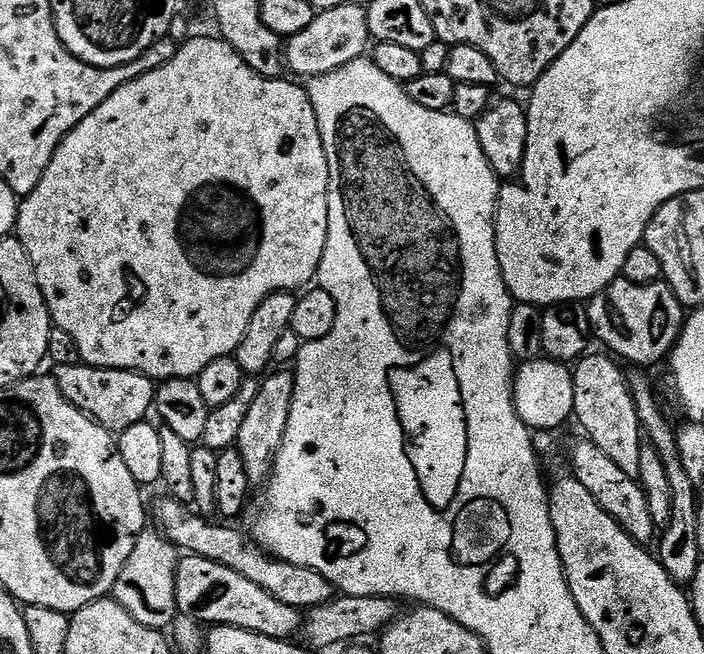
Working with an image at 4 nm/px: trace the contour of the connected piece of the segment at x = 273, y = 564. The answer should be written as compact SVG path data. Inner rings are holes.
M171 498L163 499L156 504L159 531L167 536L168 541L176 545L181 553L210 558L210 562L230 566L230 570L238 570L242 578L250 578L250 582L258 582L258 586L274 594L278 602L286 602L288 606L301 610L317 608L329 604L334 599L332 583L322 574L318 574L318 570L310 570L306 566L294 566L285 560L275 559L253 537L252 541L246 533L232 528L236 526L225 526L223 523L207 524L204 521L207 519L189 505L180 504Z

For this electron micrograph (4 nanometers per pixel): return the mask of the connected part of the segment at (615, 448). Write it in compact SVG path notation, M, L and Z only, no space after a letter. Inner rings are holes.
M588 354L575 365L574 420L584 427L583 435L592 441L602 454L607 454L625 474L639 477L642 470L642 450L646 446L646 433L640 426L638 410L632 397L629 377L619 368L611 355L592 356Z

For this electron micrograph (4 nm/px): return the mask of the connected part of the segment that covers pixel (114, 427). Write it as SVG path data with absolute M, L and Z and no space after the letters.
M81 362L74 366L55 365L54 379L73 406L113 434L130 430L130 426L135 424L145 423L156 403L157 385L141 372L127 372L121 368L93 368Z

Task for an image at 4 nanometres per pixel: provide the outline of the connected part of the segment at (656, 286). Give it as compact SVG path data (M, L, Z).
M617 278L606 285L597 296L587 301L591 335L605 344L607 351L621 361L629 360L632 366L656 364L667 357L684 329L686 309L672 293L667 283L635 284Z

